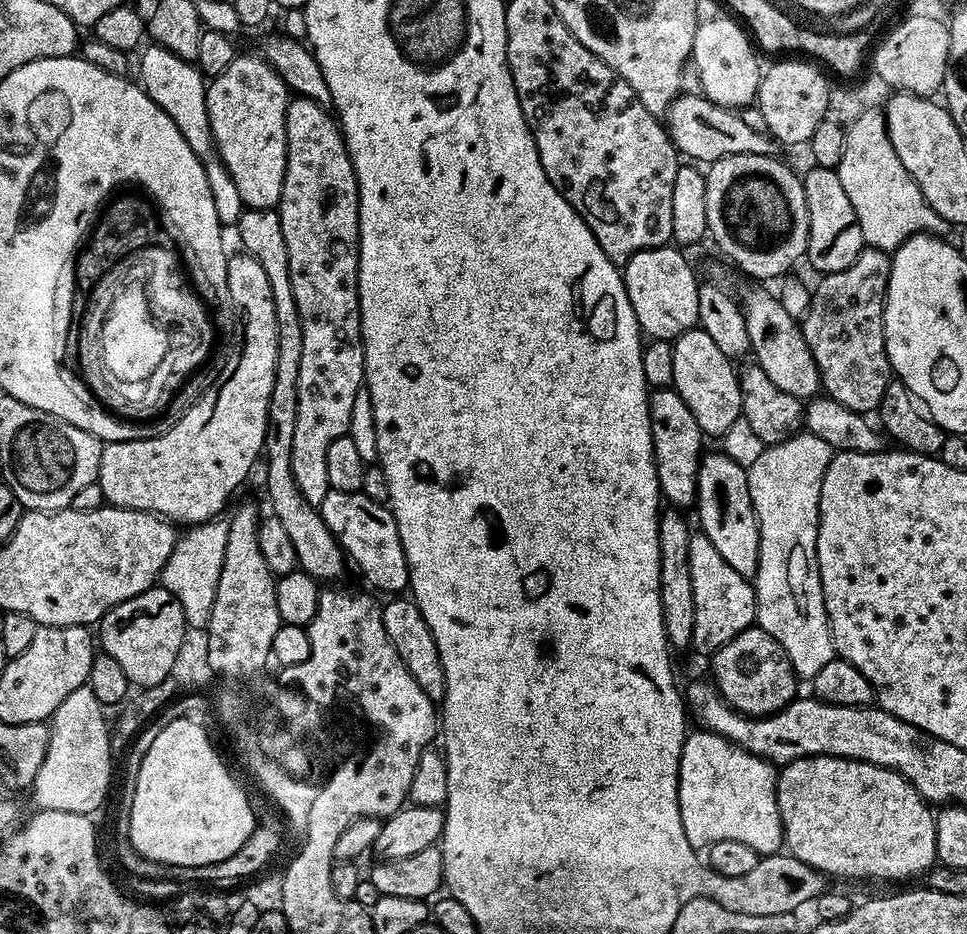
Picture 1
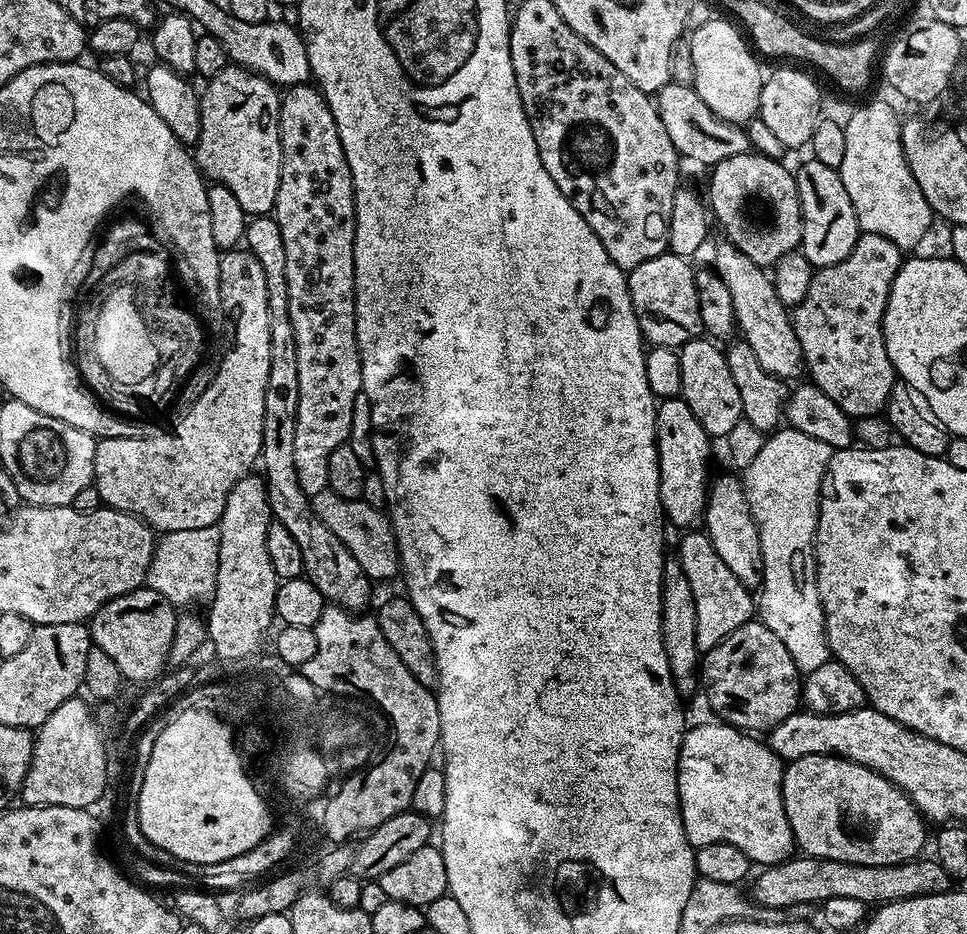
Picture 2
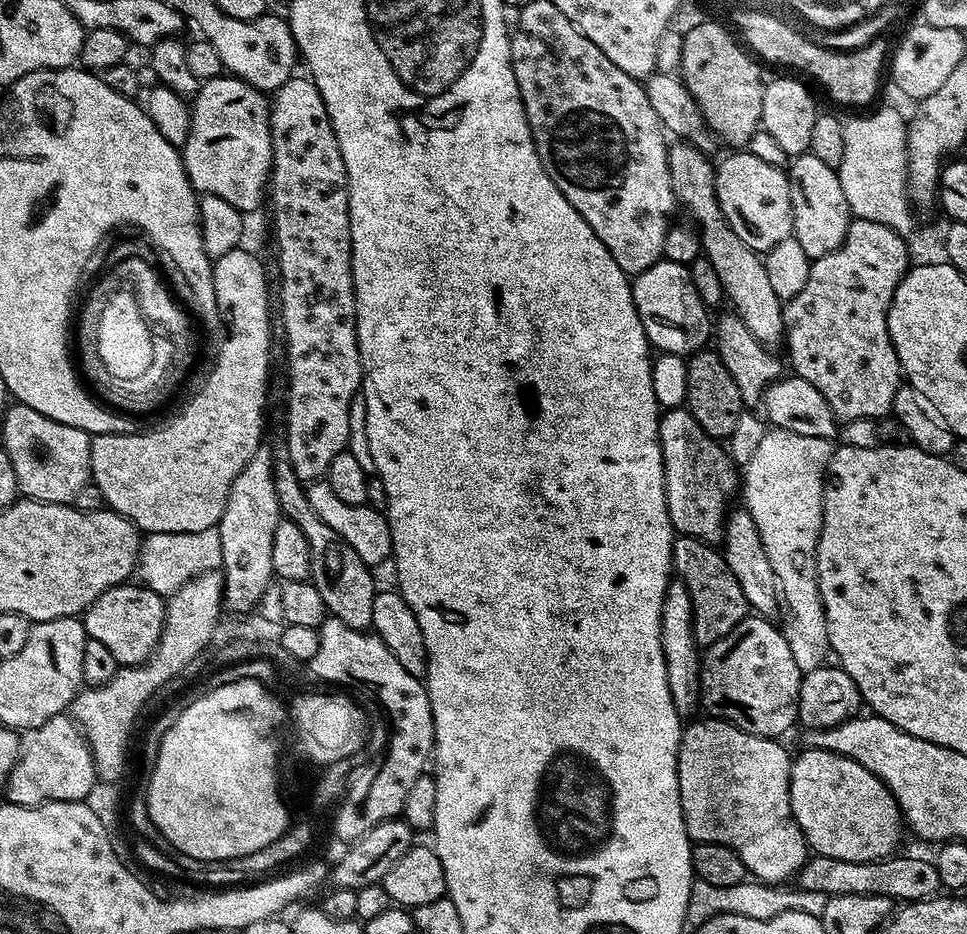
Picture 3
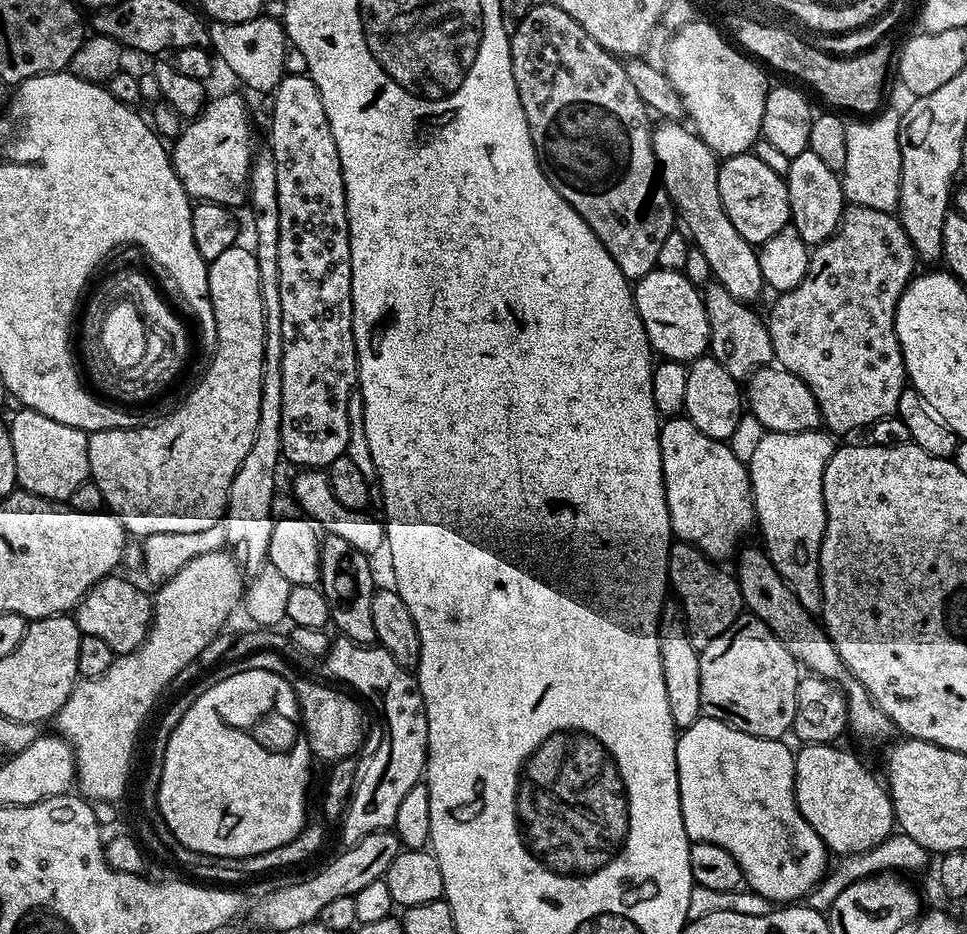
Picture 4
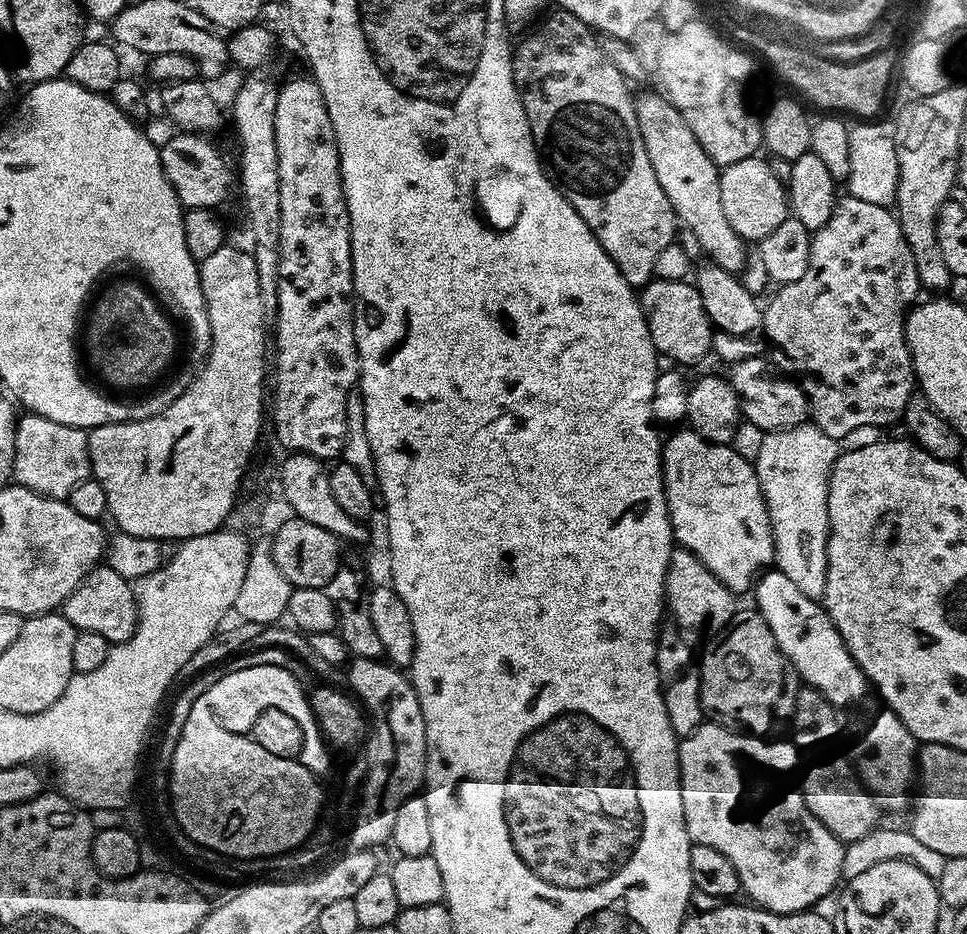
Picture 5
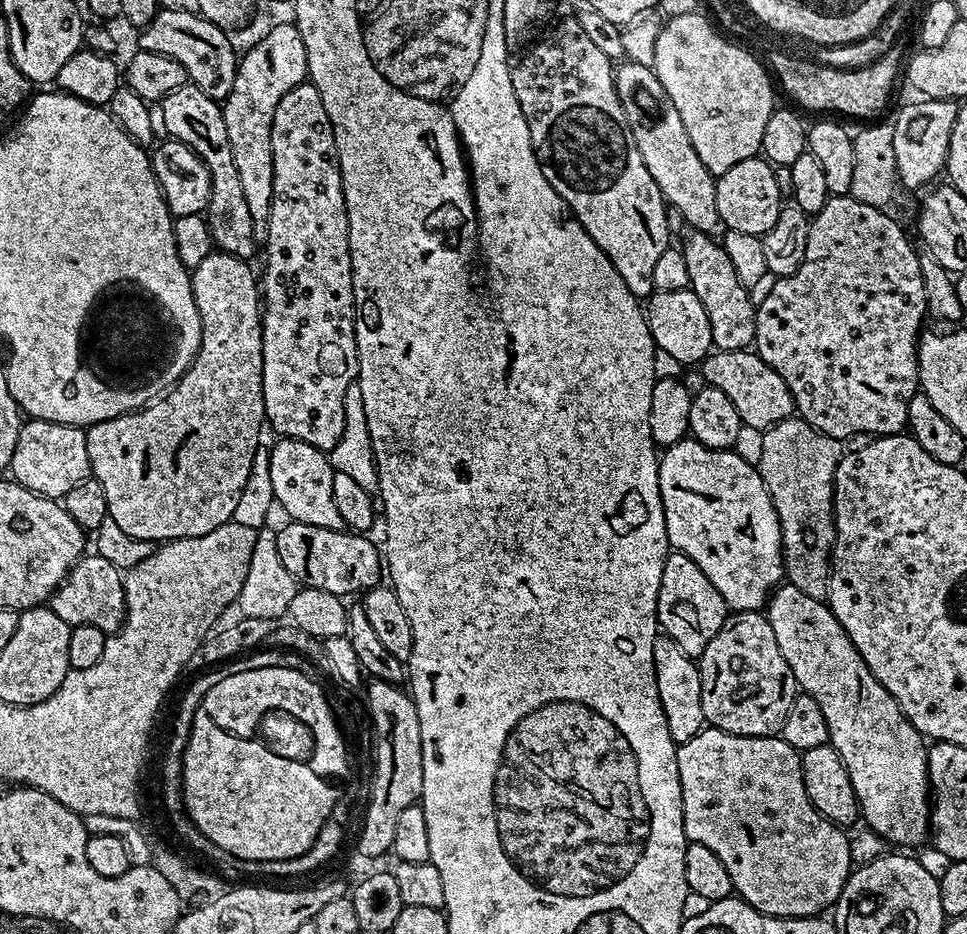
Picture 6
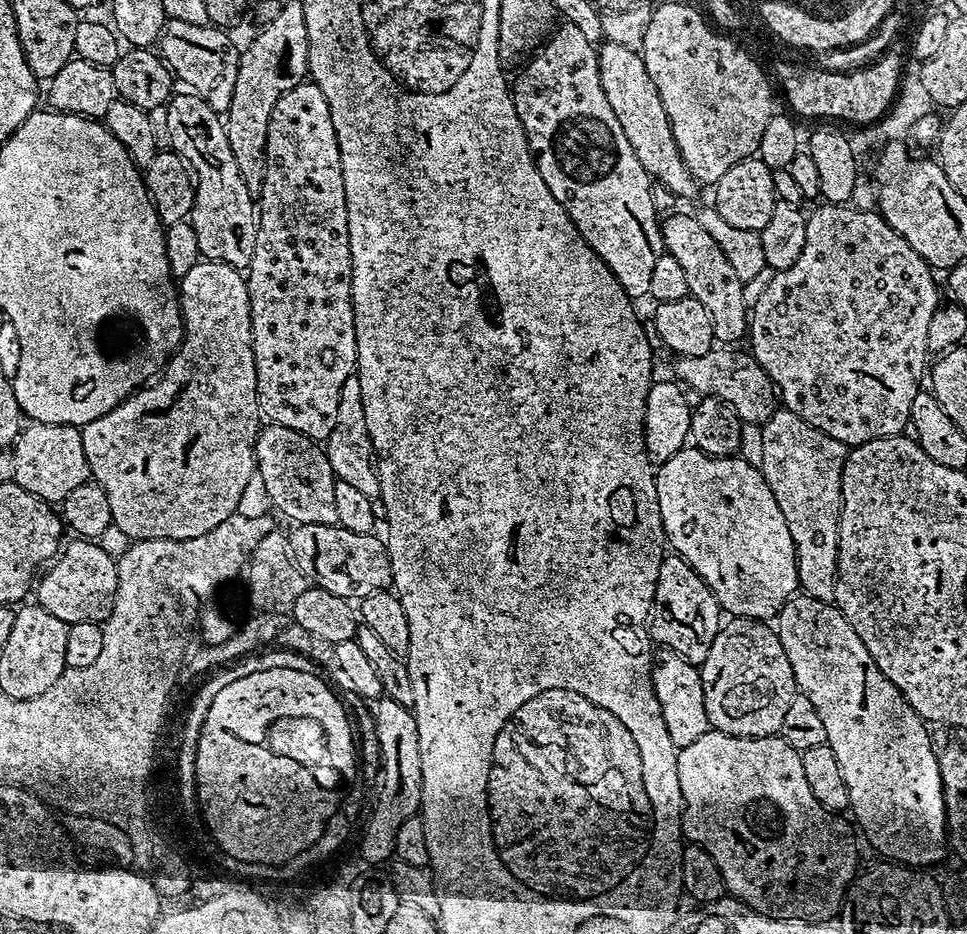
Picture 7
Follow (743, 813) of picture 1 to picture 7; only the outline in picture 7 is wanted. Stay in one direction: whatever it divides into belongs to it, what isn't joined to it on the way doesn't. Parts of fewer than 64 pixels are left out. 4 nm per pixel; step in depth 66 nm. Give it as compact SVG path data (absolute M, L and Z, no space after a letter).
M709 730L698 738L698 742L690 742L690 746L679 749L676 753L678 762L678 782L682 790L682 832L691 843L704 848L718 862L718 870L722 870L724 887L735 899L761 912L763 916L778 916L781 918L828 918L837 911L842 903L842 893L852 883L857 875L856 844L848 833L847 819L841 818L835 812L826 809L814 798L814 793L806 783L806 773L802 770L802 758L795 748L791 748L779 734L775 736L731 736L725 732Z

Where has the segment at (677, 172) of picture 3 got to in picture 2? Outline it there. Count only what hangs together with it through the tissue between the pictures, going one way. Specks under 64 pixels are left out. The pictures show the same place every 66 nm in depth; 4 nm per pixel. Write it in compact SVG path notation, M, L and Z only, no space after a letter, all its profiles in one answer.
M721 242L717 246L710 264L715 268L718 278L722 278L722 282L726 282L730 289L739 335L754 350L754 354L758 354L762 370L785 382L799 381L799 376L803 377L806 372L802 346L798 346L798 334L792 325L790 308L778 298L773 277L761 265L750 262L750 258L746 258L746 254L738 250L738 246L727 242Z

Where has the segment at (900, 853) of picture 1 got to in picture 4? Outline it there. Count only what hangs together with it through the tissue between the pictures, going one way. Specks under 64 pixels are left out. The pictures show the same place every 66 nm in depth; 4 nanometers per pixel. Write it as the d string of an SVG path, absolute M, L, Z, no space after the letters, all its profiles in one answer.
M806 744L795 753L796 801L802 818L814 826L814 834L822 838L829 853L841 858L868 851L891 836L894 813L887 787L868 773L854 753L836 747L840 746Z

